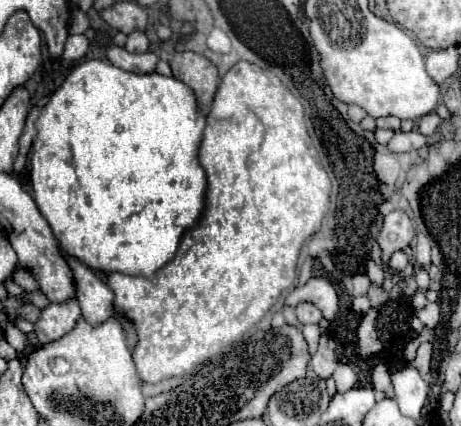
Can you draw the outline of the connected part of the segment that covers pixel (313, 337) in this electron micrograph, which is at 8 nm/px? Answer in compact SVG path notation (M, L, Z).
M303 325L301 331L303 331L305 341L307 341L307 345L309 345L309 353L313 355L313 353L317 351L317 341L319 341L319 337L321 337L321 327L319 327L319 325Z

